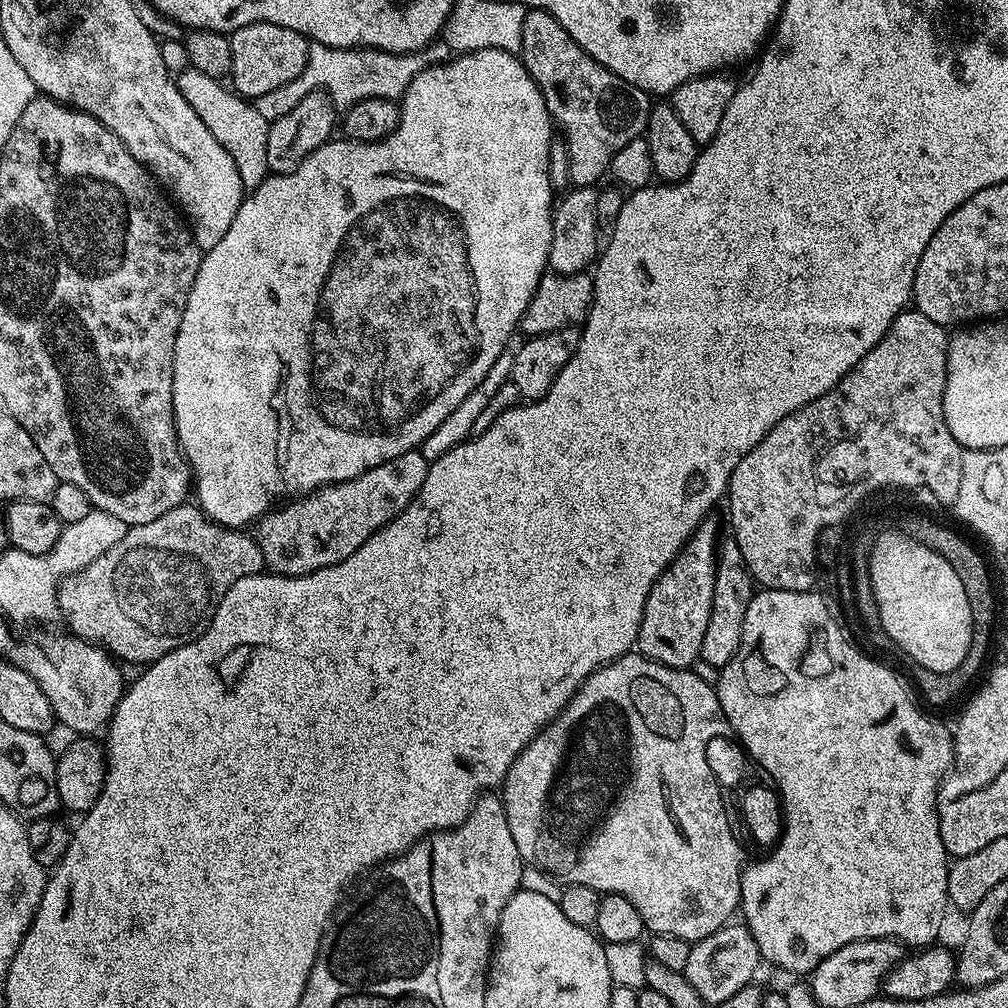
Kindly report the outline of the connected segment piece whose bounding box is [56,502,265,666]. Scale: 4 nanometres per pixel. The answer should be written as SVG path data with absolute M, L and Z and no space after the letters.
M192 502L180 504L174 510L166 510L166 514L162 514L162 518L154 518L154 522L131 525L127 534L122 538L122 542L110 546L110 550L106 550L106 554L94 558L94 562L90 562L90 566L81 568L78 572L70 572L61 580L60 586L56 590L56 601L60 607L60 616L72 627L69 628L71 635L98 645L105 652L115 657L117 661L125 662L124 660L129 660L132 664L151 665L153 660L173 655L177 648L189 647L193 640L198 640L210 626L210 622L216 613L216 607L220 605L220 600L226 594L226 590L230 590L230 586L234 586L234 582L238 582L238 578L258 576L265 571L264 555L258 546L255 535L248 533L247 536L246 533L247 531L244 530L224 528L222 525L216 524L213 520L208 519L199 507Z

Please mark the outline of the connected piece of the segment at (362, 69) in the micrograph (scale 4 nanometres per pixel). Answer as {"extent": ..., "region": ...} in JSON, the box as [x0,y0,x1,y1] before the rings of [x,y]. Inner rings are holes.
{"extent":[254,42,453,122],"region":[[[433,42],[420,52],[379,52],[377,48],[335,48],[309,43],[302,74],[298,74],[294,82],[286,82],[286,86],[270,90],[270,94],[255,97],[254,103],[258,114],[271,122],[290,114],[290,110],[294,110],[294,106],[298,106],[308,92],[314,91],[327,94],[340,110],[350,109],[370,98],[399,101],[418,73],[434,64],[443,64],[453,56],[450,46],[443,42]]]}

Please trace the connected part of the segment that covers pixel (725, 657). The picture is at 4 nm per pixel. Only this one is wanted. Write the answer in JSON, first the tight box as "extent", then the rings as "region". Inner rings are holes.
{"extent":[700,538,754,668],"region":[[[731,538],[721,539],[716,557],[716,577],[714,578],[714,602],[710,606],[710,622],[706,622],[706,635],[702,637],[700,659],[710,662],[710,666],[724,668],[738,654],[742,642],[742,618],[746,618],[746,606],[750,606],[754,595],[754,581],[738,550],[738,542]]]}

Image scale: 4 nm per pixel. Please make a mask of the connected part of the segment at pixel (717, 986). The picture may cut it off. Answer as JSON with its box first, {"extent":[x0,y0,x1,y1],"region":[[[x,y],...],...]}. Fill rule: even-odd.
{"extent":[683,922,762,1006],"region":[[[729,922],[714,934],[692,944],[690,958],[686,961],[683,974],[686,982],[690,982],[694,990],[698,990],[705,1005],[719,1006],[726,1002],[726,998],[738,994],[742,986],[757,979],[756,971],[759,970],[760,964],[762,965],[762,957],[758,950],[758,942],[754,942],[750,930],[743,923]]]}

